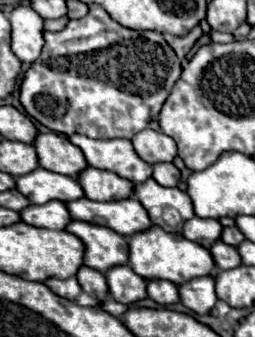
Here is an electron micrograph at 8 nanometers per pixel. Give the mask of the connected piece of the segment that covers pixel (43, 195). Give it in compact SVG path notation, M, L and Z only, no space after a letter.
M36 167L34 171L16 177L16 189L30 201L30 203L48 203L52 199L68 203L74 199L84 197L82 187L76 179L52 171L44 171Z

